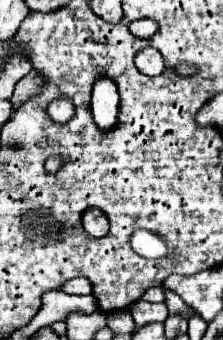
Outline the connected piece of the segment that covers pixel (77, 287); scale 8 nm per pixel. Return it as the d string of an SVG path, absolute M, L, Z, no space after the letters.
M72 278L62 286L62 290L68 294L92 294L92 286L86 278Z

